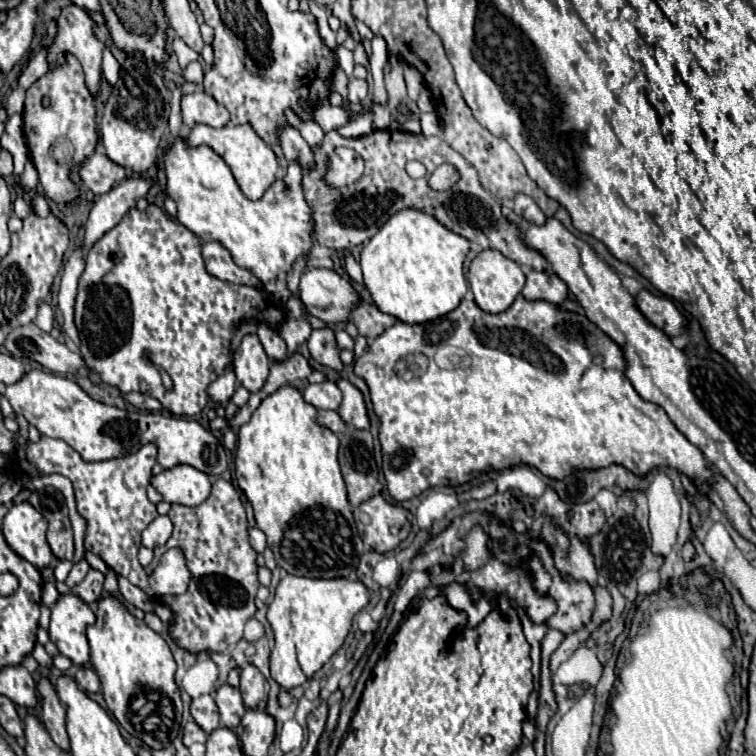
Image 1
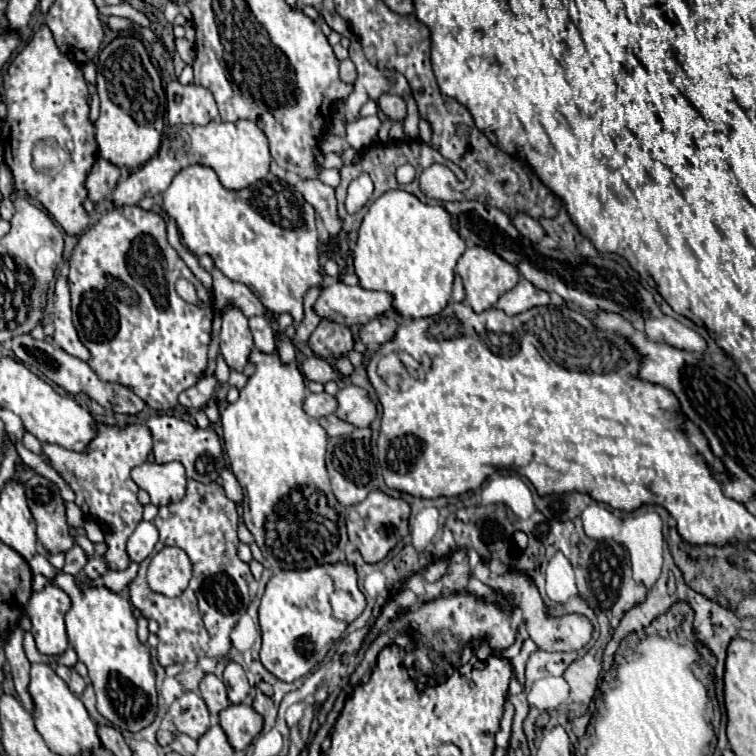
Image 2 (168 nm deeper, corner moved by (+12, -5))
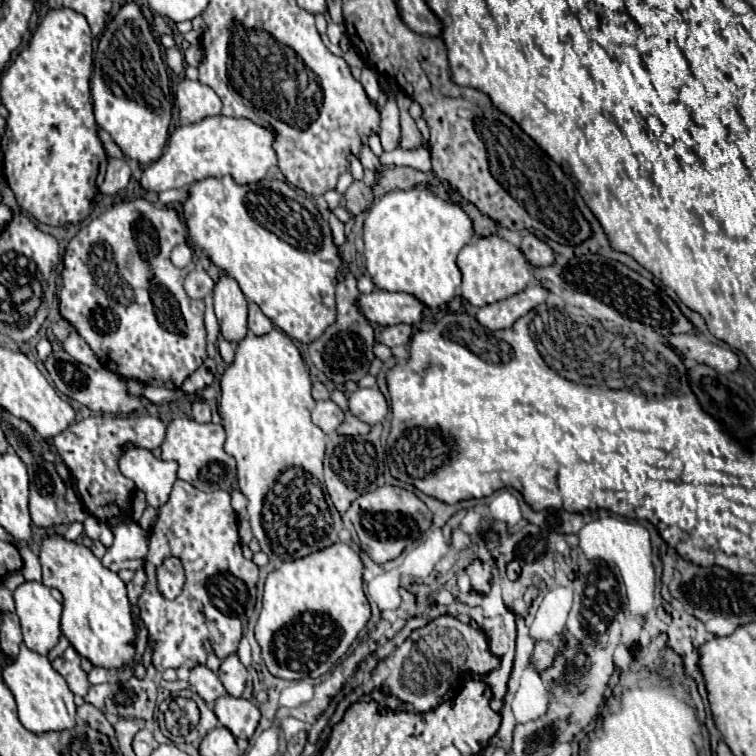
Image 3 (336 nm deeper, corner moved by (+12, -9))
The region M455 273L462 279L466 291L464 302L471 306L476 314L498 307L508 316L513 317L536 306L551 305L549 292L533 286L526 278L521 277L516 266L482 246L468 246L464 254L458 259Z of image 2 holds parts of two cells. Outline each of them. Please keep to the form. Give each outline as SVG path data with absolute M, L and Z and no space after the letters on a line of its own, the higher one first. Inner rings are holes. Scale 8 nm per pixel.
M474 245L468 246L464 254L460 256L455 266L455 273L462 279L466 291L464 302L471 306L476 314L495 308L501 296L512 290L521 279L521 274L516 266L506 262L495 252Z
M521 277L512 290L501 296L496 303L496 307L503 310L508 316L513 317L536 306L551 305L550 301L549 292L536 288L526 278Z

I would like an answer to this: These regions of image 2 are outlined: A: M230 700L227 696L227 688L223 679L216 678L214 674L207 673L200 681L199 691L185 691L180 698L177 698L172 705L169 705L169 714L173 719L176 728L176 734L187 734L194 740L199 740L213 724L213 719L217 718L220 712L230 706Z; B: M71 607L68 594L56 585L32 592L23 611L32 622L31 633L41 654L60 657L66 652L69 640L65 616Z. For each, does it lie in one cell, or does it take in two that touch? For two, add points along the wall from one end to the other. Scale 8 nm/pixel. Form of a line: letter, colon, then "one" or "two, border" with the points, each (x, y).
A: two, border (198, 692), (208, 713), (213, 718)
B: one

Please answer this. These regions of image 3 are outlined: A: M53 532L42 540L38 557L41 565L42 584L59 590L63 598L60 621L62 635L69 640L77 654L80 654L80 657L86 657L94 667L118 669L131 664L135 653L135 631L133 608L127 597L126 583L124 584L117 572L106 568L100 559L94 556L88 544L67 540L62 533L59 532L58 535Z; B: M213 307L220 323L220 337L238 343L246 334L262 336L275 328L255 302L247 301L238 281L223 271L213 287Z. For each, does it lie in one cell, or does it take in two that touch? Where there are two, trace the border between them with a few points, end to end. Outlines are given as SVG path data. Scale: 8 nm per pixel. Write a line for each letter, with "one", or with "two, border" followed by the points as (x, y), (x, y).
A: one
B: two, border (248, 301), (246, 324), (249, 332)

